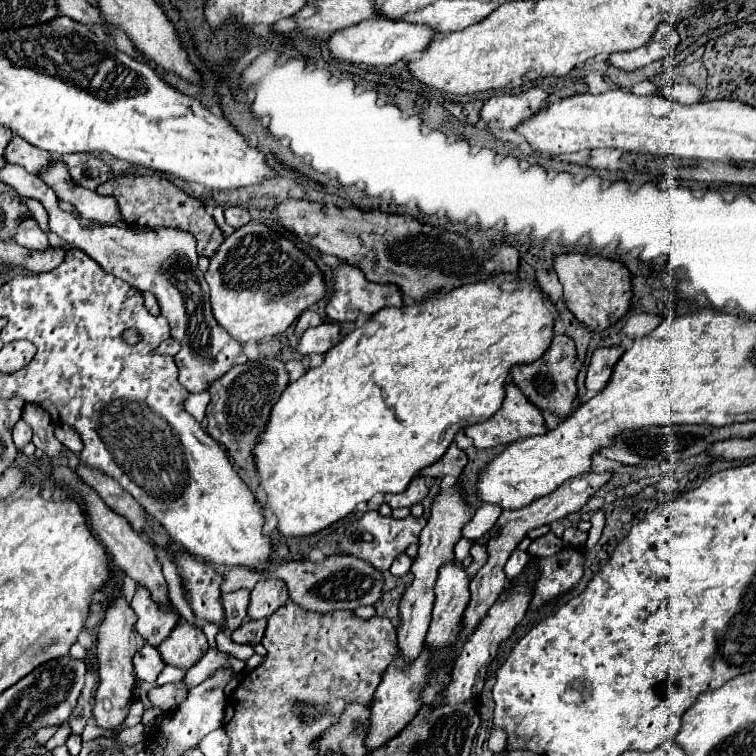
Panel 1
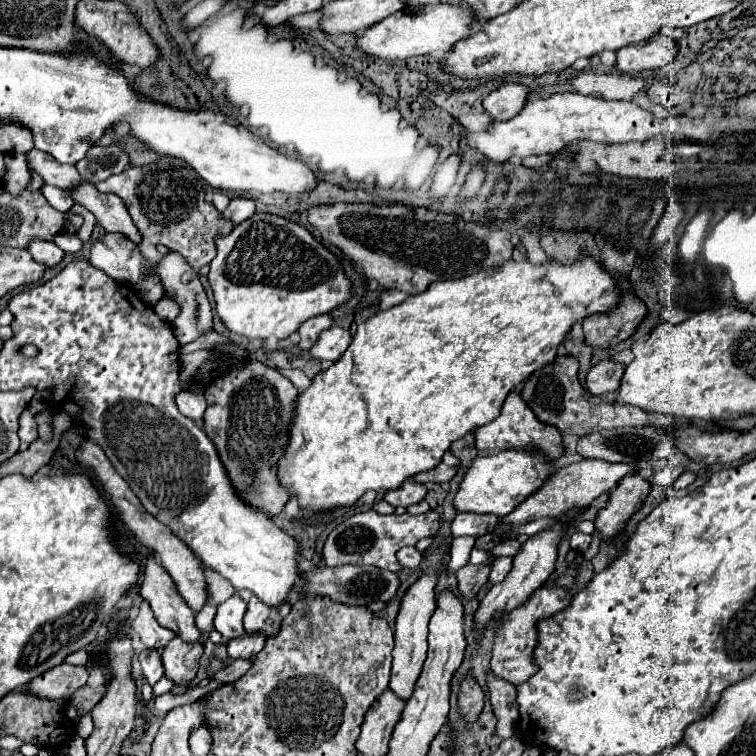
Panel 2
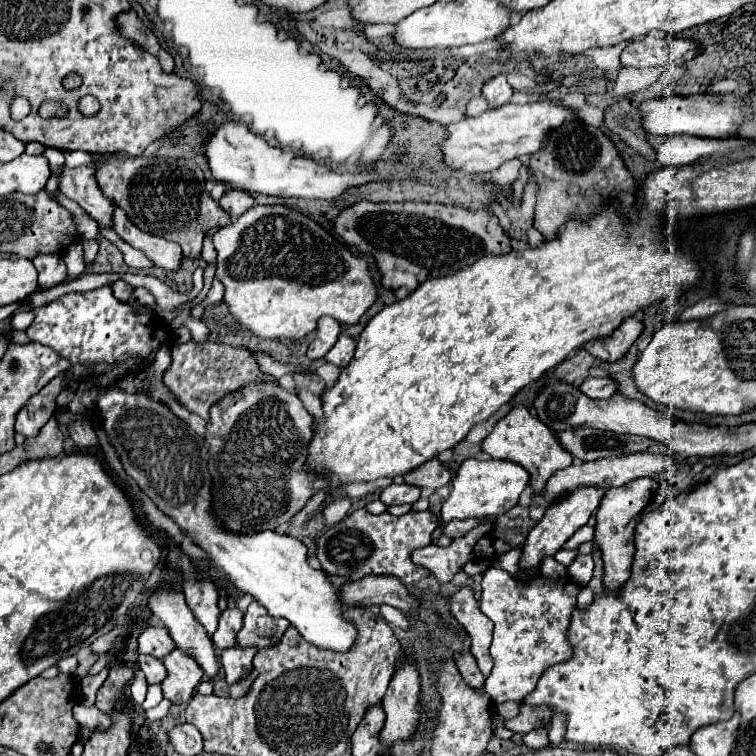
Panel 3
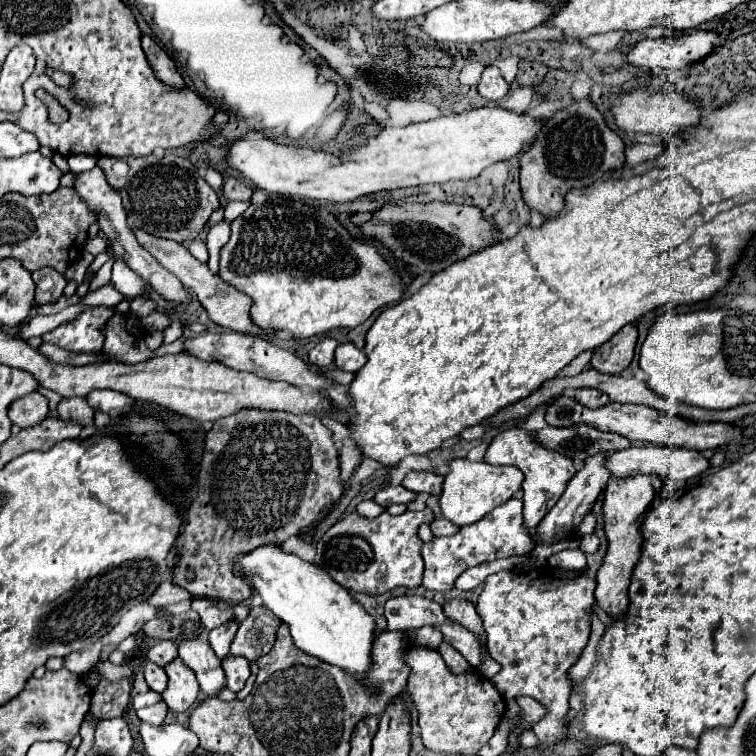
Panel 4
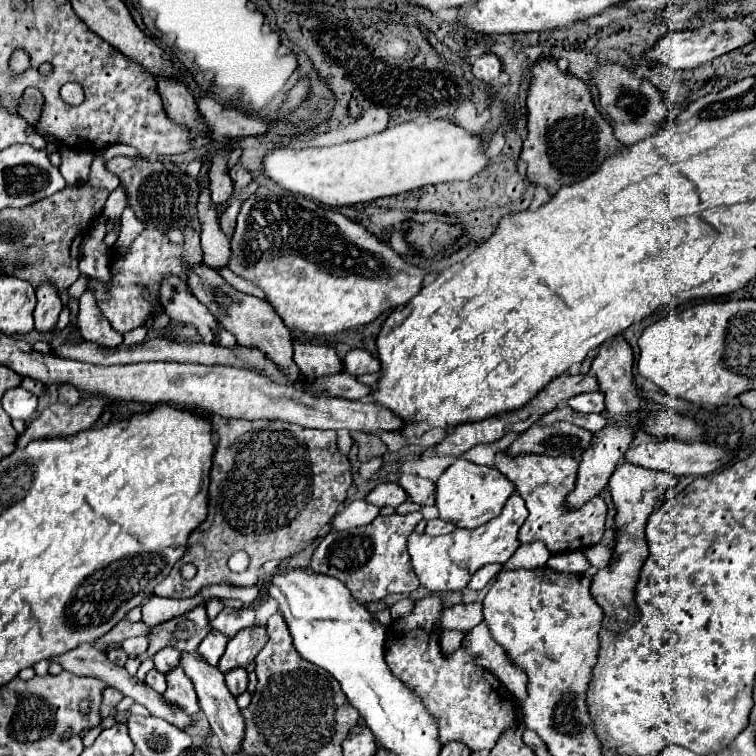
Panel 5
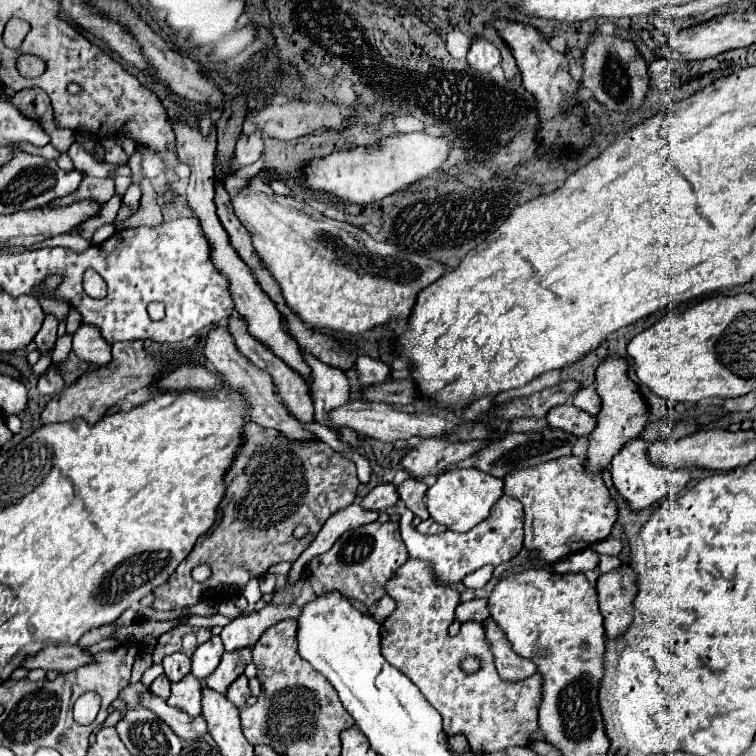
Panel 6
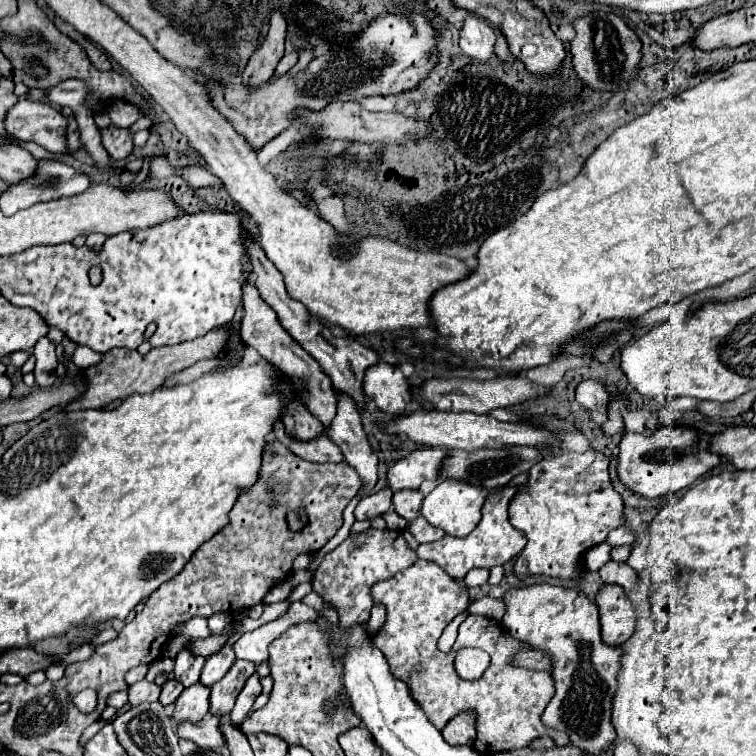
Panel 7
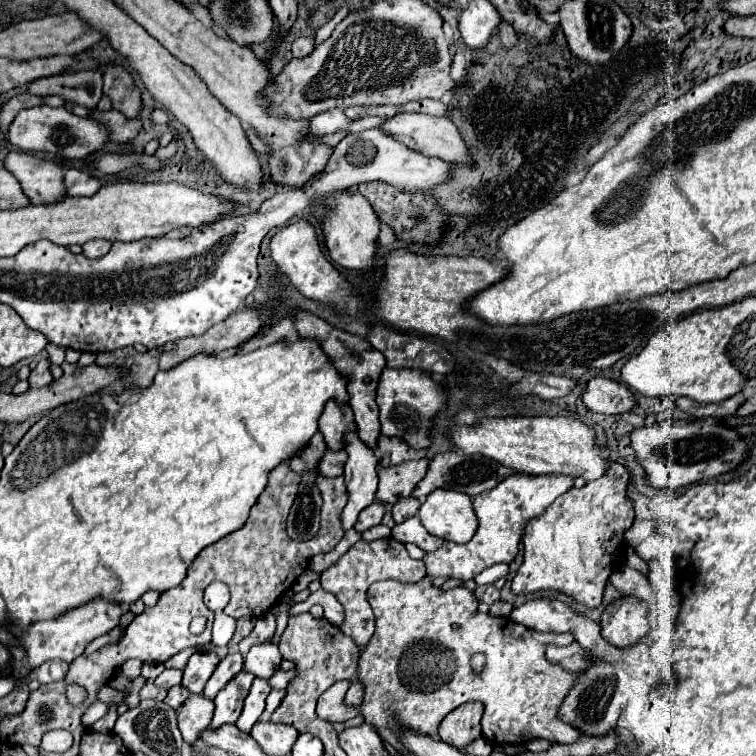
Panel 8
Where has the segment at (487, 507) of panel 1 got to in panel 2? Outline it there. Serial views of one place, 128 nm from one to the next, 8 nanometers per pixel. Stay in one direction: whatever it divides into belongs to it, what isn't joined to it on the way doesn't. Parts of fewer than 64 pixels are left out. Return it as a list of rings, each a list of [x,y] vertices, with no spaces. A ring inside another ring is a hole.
[[[460,512],[452,522],[452,536],[484,536],[488,532],[494,532],[498,524],[498,516],[488,514],[474,514],[474,512]]]

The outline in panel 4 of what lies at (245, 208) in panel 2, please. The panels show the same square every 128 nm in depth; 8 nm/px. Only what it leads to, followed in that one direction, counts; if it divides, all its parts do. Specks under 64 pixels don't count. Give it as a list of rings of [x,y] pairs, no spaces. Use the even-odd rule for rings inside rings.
[[[228,178],[224,182],[224,196],[228,202],[234,202],[234,200],[240,200],[240,202],[248,202],[250,196],[252,196],[252,188],[248,182],[242,182],[242,180],[236,180],[236,178]]]

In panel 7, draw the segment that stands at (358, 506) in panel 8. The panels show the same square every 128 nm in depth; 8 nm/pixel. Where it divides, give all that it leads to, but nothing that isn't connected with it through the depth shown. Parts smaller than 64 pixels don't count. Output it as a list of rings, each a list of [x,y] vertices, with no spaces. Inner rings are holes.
[[[336,390],[336,396],[340,400],[338,412],[332,420],[332,428],[324,428],[324,434],[342,450],[344,460],[358,470],[368,494],[370,488],[376,484],[378,458],[374,456],[366,440],[354,400],[340,390]]]

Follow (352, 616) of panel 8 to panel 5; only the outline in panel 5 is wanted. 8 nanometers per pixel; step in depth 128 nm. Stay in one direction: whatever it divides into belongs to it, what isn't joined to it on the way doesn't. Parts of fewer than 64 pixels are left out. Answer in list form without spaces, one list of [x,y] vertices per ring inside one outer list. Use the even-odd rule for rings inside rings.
[[[422,512],[412,514],[394,514],[378,516],[368,526],[358,526],[350,530],[332,530],[328,532],[318,548],[314,550],[310,568],[320,574],[338,578],[348,586],[352,596],[366,604],[378,602],[388,594],[410,594],[418,588],[416,574],[412,572],[408,556],[408,536],[414,532],[416,524],[422,520]]]

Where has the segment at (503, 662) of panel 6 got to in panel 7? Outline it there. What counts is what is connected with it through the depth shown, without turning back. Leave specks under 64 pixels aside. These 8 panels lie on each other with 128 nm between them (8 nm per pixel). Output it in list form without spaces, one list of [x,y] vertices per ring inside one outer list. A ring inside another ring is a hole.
[[[520,650],[512,656],[512,666],[528,668],[528,670],[550,670],[550,660],[544,652],[536,650]]]

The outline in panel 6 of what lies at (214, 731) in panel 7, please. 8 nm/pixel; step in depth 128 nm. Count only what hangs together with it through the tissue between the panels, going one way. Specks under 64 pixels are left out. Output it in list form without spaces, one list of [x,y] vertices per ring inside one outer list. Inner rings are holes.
[[[142,692],[140,694],[140,704],[144,708],[152,710],[162,722],[166,722],[184,740],[198,740],[200,736],[204,736],[208,732],[204,716],[190,718],[186,712],[168,706],[166,700],[162,700],[160,696],[156,696],[152,692]]]

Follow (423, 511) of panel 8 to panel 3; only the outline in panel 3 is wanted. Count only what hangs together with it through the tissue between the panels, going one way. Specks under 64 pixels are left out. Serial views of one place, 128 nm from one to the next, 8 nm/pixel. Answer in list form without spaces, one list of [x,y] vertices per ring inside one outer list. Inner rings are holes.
[[[468,458],[458,468],[456,476],[452,478],[452,492],[444,500],[442,506],[442,522],[450,522],[452,518],[482,518],[482,516],[502,516],[510,512],[516,504],[520,494],[526,490],[530,476],[524,466],[510,462],[510,460],[476,460]]]

